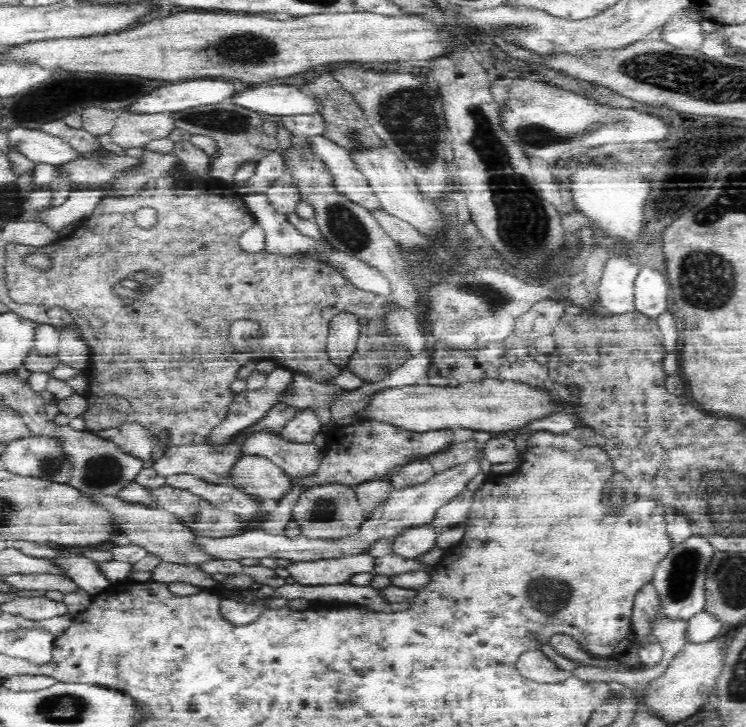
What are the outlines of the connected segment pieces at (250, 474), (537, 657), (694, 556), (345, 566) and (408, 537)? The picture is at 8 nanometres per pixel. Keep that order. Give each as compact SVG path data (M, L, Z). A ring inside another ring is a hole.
M248 453L238 462L229 484L248 493L256 493L264 497L264 500L272 498L280 501L296 488L296 479L270 458L260 453Z
M541 644L524 650L516 660L515 669L536 682L560 682L573 675L572 671L561 668L555 660L548 658Z
M696 535L690 541L680 546L673 546L665 560L658 563L651 583L654 585L656 595L655 604L657 616L664 620L679 620L688 622L696 614L705 612L704 579L707 564L712 560L714 548Z
M357 555L349 558L313 562L296 562L286 566L286 572L298 584L306 586L342 586L350 584L356 574L372 572L374 558Z
M424 527L406 532L406 535L394 539L393 554L404 559L415 560L428 554L438 545L439 535L432 527Z

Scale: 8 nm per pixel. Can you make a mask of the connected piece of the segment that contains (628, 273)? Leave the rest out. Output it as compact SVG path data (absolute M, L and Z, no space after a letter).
M612 253L600 280L599 297L602 304L595 305L595 313L614 315L635 310L633 282L640 266L627 257Z

